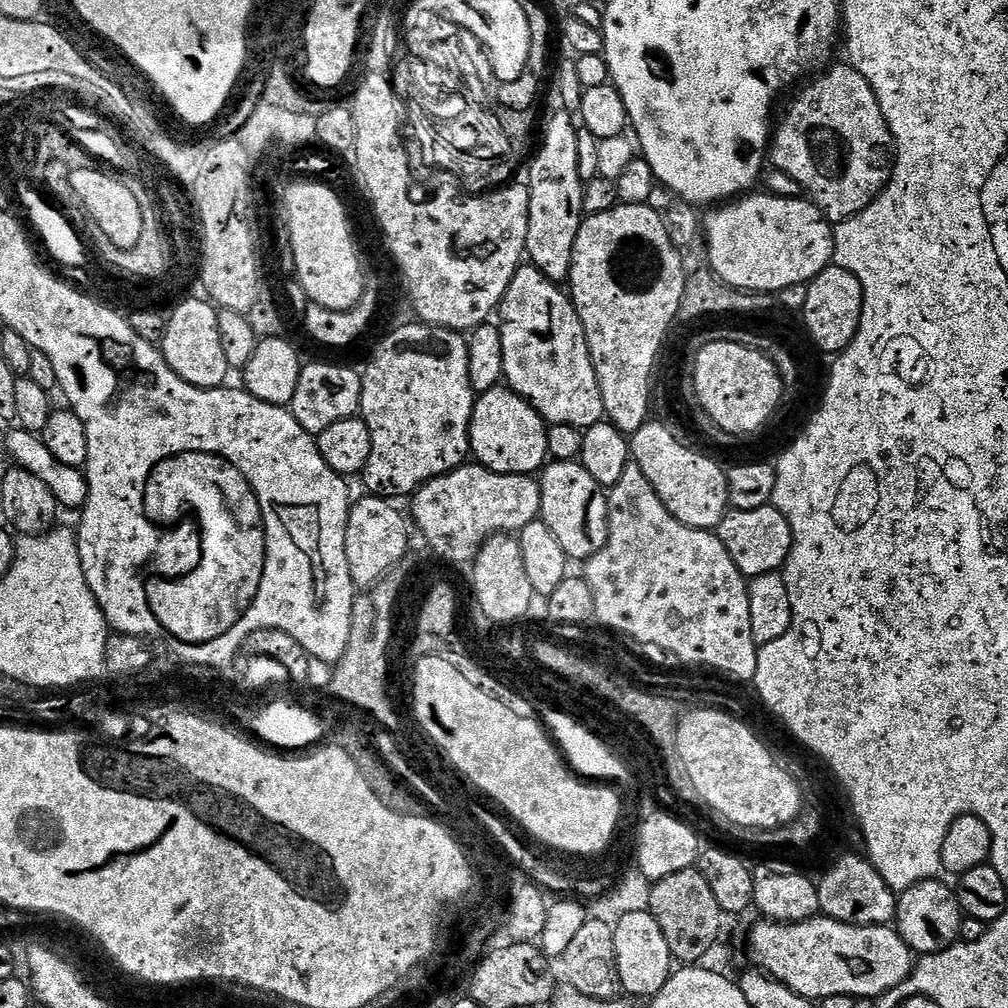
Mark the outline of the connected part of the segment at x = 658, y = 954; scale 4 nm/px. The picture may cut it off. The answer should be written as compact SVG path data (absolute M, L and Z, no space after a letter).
M651 911L626 914L615 925L616 953L619 956L620 981L629 997L651 998L664 989L674 971L674 945Z

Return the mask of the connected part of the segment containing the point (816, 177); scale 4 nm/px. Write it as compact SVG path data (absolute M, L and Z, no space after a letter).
M843 62L837 68L829 67L823 74L817 75L811 81L812 85L793 102L788 108L788 113L784 116L784 121L779 124L774 132L774 143L770 148L770 160L777 164L786 175L792 180L797 180L802 187L805 188L807 195L811 197L817 208L828 217L829 221L839 222L842 220L849 220L850 217L859 214L863 208L868 208L872 205L872 201L885 191L889 180L892 179L892 170L894 167L894 137L892 132L888 129L888 119L884 117L882 106L878 102L878 98L874 94L874 90L870 86L870 82L866 82L866 78L858 69L852 67L851 63Z

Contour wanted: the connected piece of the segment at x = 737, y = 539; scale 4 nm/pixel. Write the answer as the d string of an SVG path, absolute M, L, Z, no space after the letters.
M775 506L729 511L719 526L718 535L741 572L749 578L780 572L792 555L792 527L788 517Z

